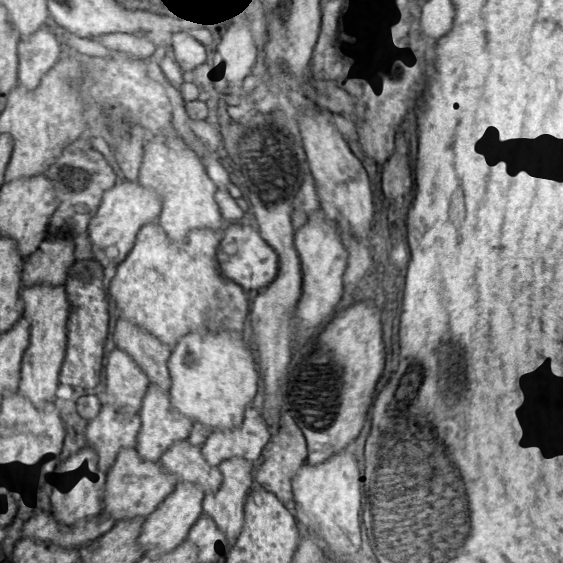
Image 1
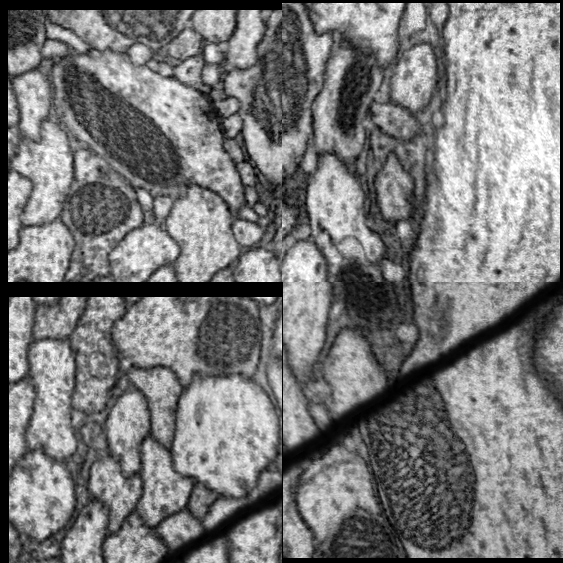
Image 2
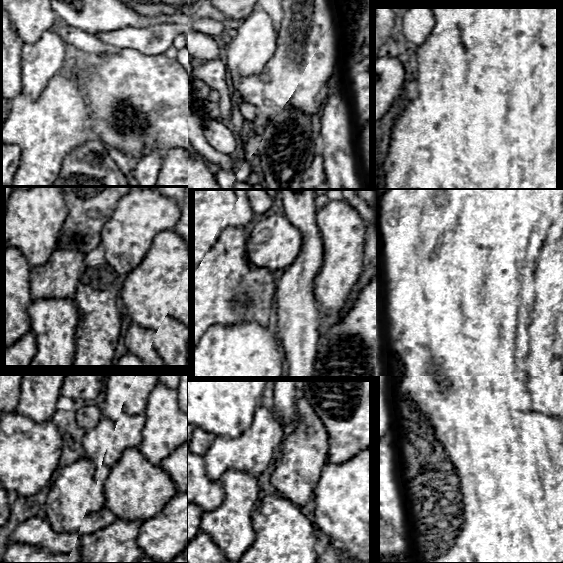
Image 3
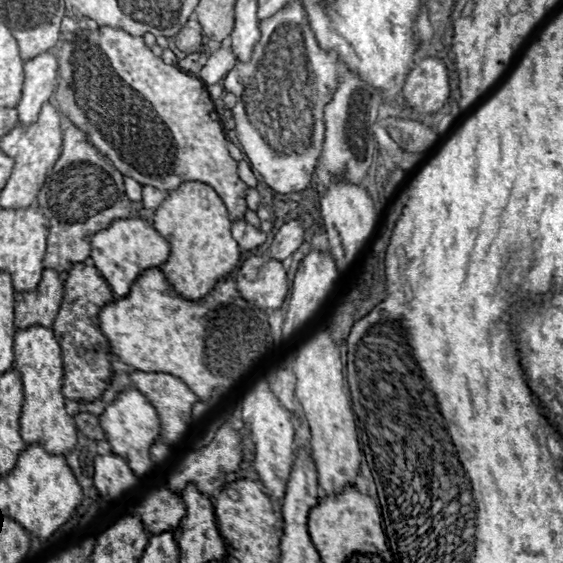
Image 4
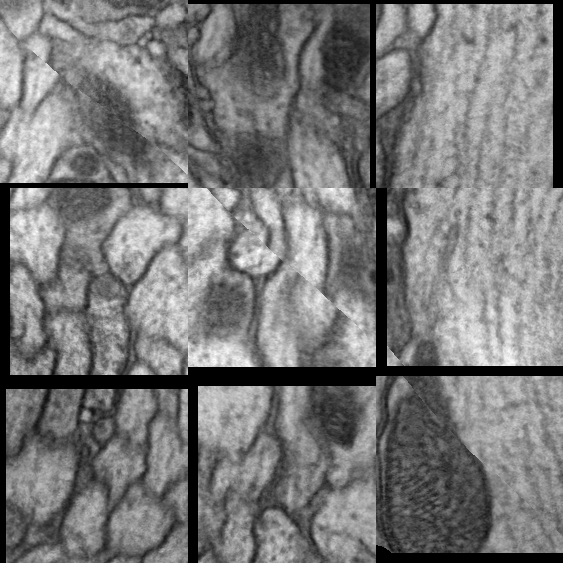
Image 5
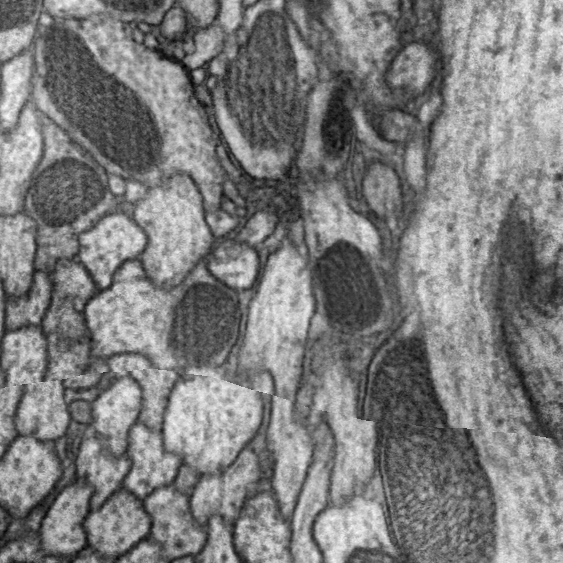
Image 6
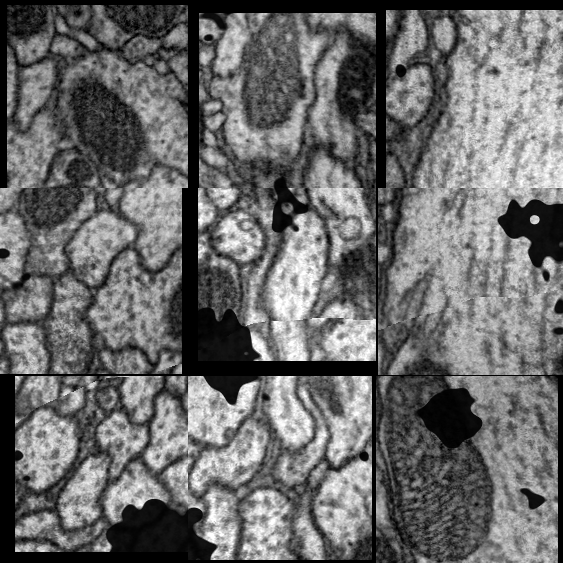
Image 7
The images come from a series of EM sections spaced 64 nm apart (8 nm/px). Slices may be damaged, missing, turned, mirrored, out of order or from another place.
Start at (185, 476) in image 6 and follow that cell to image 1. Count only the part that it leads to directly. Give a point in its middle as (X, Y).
(200, 434)

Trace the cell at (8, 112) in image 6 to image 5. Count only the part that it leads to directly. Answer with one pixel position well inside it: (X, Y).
(44, 71)

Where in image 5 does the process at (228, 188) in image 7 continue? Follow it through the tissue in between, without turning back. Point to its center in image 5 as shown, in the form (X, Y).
(227, 197)

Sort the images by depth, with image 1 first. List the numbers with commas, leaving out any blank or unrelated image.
1, 3, 5, 7, 2, 4, 6

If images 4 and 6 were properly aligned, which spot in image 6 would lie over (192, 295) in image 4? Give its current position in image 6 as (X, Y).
(166, 276)

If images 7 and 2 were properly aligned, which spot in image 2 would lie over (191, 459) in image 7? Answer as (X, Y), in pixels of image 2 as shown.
(208, 500)

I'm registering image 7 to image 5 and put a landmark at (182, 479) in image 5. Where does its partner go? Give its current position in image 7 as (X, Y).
(185, 451)

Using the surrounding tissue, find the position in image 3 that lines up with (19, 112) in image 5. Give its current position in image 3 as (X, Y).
(21, 106)

